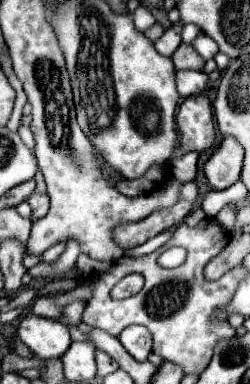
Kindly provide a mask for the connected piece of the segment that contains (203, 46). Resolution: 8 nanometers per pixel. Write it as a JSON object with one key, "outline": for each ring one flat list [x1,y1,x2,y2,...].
{"outline":[[200,33,196,39,194,39,194,49,208,61,208,59,214,59,214,55,218,53,218,45,216,45,216,41,212,41,208,35,204,35,204,33]]}

